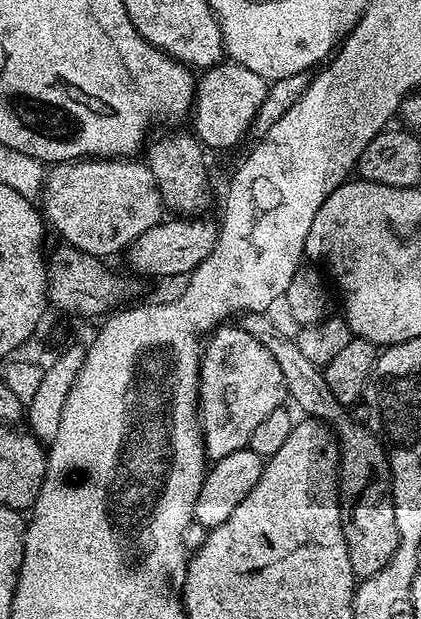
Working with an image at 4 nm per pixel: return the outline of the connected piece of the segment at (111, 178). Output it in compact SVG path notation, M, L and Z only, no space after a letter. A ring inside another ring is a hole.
M84 158L52 164L43 177L42 200L46 223L52 224L66 243L100 258L122 253L165 216L159 184L139 158Z

